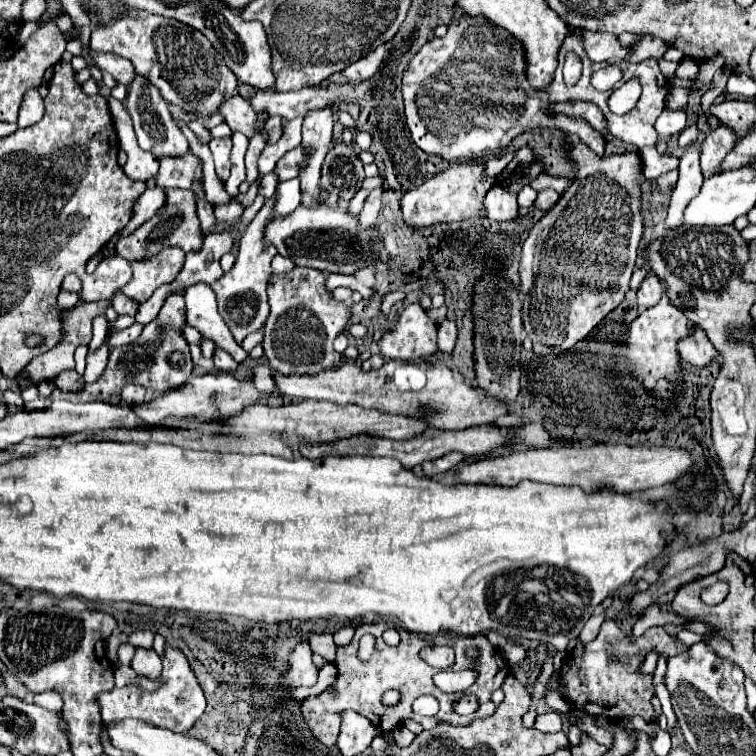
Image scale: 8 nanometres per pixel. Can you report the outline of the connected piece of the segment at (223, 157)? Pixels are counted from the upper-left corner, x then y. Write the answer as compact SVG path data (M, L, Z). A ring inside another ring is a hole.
M223 137L223 139L211 139L209 147L213 151L215 157L215 171L217 177L227 181L229 177L229 169L231 169L231 137Z

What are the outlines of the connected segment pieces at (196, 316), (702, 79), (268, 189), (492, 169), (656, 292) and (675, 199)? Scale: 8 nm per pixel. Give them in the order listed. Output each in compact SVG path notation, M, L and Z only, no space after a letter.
M197 283L185 291L185 301L187 301L187 323L199 333L225 349L237 363L243 363L249 353L233 341L233 335L229 333L227 325L223 323L219 311L217 311L217 301L215 293L211 291L209 285Z
M716 57L715 59L709 59L709 61L703 62L703 64L699 66L699 77L693 80L692 92L696 93L701 87L709 86L713 80L714 72L722 68L723 65L723 57Z
M271 172L263 177L260 184L261 188L259 189L259 193L262 194L266 199L269 199L273 197L277 184L277 176L273 172Z
M515 149L514 152L507 152L499 155L499 157L491 157L487 163L485 163L485 175L487 179L493 179L495 173L501 173L505 169L505 165L511 161L518 150Z
M651 271L651 273L647 273L647 277L643 279L641 287L637 289L637 305L641 309L647 309L647 307L651 307L651 305L655 305L659 301L661 293L663 293L663 285L655 277L655 273Z
M691 145L685 149L681 155L679 163L679 181L671 193L671 203L669 203L669 213L665 219L665 229L677 229L683 223L683 211L687 203L693 199L693 195L699 193L703 185L703 175L699 167L699 147Z

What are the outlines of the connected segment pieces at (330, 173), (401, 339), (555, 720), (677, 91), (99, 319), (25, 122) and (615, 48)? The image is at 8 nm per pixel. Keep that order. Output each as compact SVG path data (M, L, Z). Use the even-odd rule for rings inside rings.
M337 143L333 149L329 149L321 171L323 191L337 193L341 201L351 201L353 195L361 189L363 177L363 163L351 145Z
M411 303L403 309L395 327L383 333L379 351L385 359L427 359L437 353L437 323L419 303Z
M556 712L537 715L535 728L543 733L557 733L561 731L561 717Z
M673 87L669 97L667 97L667 107L669 109L679 109L687 105L687 97L689 97L689 87Z
M97 316L93 321L93 335L90 343L88 344L89 351L95 351L107 339L107 319L105 316Z
M31 89L31 91L25 95L25 101L21 103L17 125L19 125L21 129L23 129L23 127L29 127L29 125L35 125L37 121L42 119L43 111L45 111L43 98L37 93L37 89Z
M581 31L583 47L591 61L595 63L605 63L605 61L623 61L627 55L627 47L621 47L617 41L617 35L611 33L591 33L591 31Z

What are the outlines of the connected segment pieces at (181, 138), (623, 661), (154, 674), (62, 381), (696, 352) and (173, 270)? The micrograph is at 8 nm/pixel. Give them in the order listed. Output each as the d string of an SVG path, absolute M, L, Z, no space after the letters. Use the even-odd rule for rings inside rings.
M135 73L135 79L131 81L131 85L127 89L125 107L131 113L131 119L133 119L133 125L135 125L135 135L137 135L139 147L143 151L153 153L155 157L179 155L179 153L187 153L189 151L189 143L187 143L185 135L181 133L181 129L177 127L177 123L173 121L173 117L169 113L169 105L161 97L159 89L147 81L147 77Z
M607 619L601 625L599 635L585 645L585 653L579 659L571 661L569 671L561 679L561 691L569 701L575 703L577 709L583 709L591 715L605 715L611 721L641 715L647 723L657 721L657 713L651 705L651 697L655 695L651 677L641 677L637 673L643 655L651 649L657 649L659 655L671 657L683 653L685 645L669 637L663 627L651 627L637 641L633 641L631 635L625 635L611 619Z
M137 647L131 667L135 669L135 673L141 673L141 676L154 681L161 675L162 661L153 649L143 649L143 647Z
M65 371L65 373L61 373L61 375L55 379L55 383L57 383L57 387L59 387L61 391L69 391L69 393L79 393L79 391L83 391L83 387L85 387L85 381L83 381L83 379L77 379L77 373L75 373L75 371Z
M691 327L691 333L683 339L679 339L677 349L679 349L681 359L687 361L689 365L695 365L695 367L709 365L717 355L715 347L711 345L707 335L699 327Z
M163 249L159 255L141 261L141 263L133 263L133 279L121 289L127 297L143 303L147 301L153 291L175 279L175 275L179 273L179 269L183 267L185 255L181 249Z

